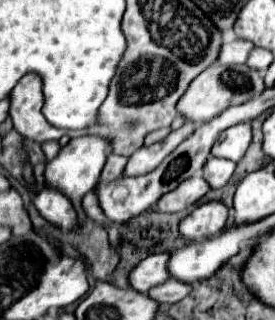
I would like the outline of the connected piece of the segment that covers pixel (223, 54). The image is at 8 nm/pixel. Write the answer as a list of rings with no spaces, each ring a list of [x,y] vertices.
[[[246,40],[226,42],[226,44],[222,44],[216,62],[218,64],[244,64],[248,60],[248,54],[252,48],[254,48],[254,44],[246,42]]]

